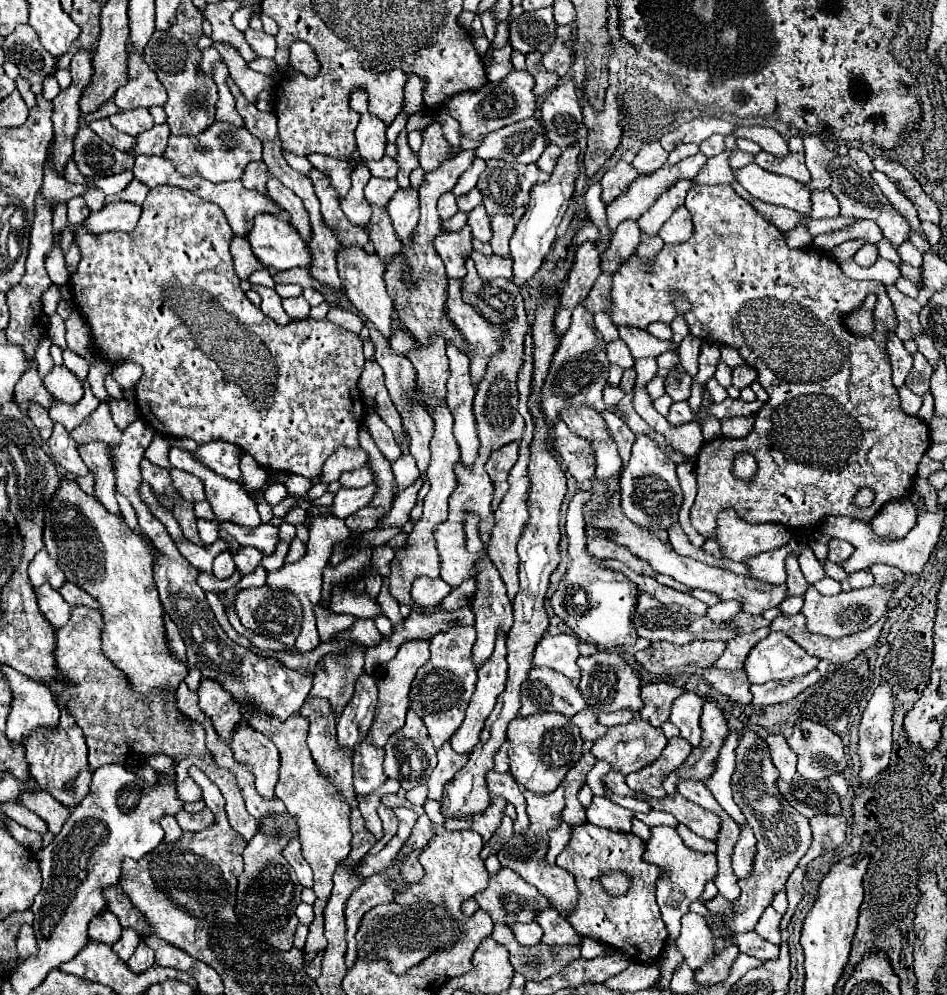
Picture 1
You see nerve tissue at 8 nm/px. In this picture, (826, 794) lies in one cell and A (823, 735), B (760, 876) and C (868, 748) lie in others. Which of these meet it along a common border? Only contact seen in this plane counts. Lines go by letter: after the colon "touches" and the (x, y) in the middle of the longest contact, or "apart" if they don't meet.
A: touches (810, 779)
B: touches (788, 801)
C: apart

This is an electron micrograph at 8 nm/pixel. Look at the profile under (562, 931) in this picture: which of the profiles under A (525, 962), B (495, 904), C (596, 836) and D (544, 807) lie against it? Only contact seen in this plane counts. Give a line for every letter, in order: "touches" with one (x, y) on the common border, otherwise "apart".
A: touches (559, 945)
B: touches (541, 911)
C: touches (573, 927)
D: touches (558, 911)

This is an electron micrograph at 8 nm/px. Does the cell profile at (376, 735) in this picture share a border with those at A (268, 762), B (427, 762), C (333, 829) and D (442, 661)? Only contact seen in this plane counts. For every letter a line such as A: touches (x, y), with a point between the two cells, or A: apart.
A: apart
B: touches (398, 729)
C: apart
D: touches (416, 672)

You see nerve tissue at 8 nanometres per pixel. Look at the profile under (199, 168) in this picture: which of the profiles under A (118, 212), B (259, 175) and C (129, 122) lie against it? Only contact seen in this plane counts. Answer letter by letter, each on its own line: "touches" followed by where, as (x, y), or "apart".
A: apart
B: touches (246, 166)
C: apart

